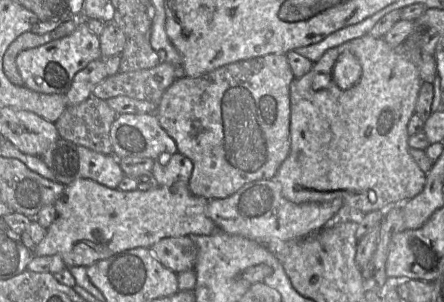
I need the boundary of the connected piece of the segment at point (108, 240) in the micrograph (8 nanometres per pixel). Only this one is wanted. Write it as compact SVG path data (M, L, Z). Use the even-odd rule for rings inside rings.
M77 179L65 186L64 193L54 203L56 218L32 253L59 255L67 268L88 267L127 250L150 248L164 238L211 235L218 227L207 216L208 201L193 195L183 181L148 191L121 191L91 179Z

